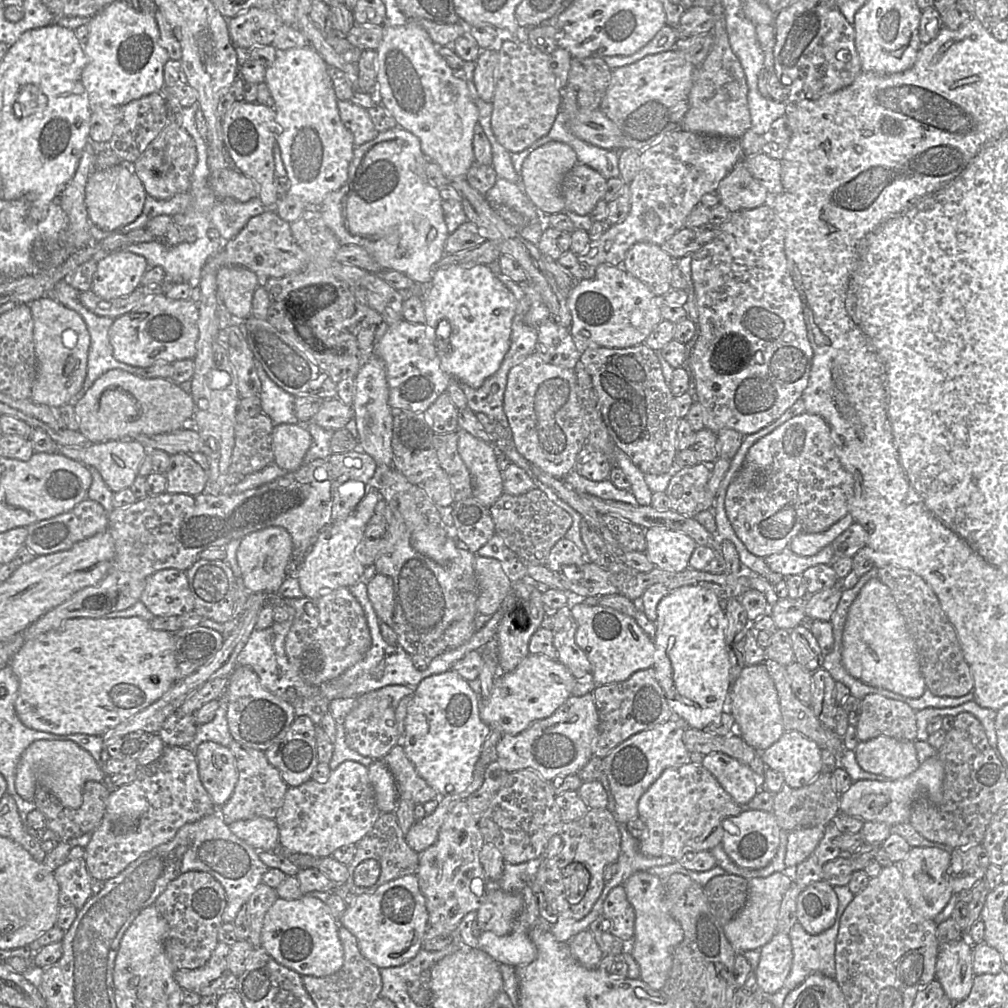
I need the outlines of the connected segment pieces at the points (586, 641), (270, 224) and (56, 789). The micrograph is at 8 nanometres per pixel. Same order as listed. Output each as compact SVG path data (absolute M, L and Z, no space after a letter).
M582 601L571 602L576 621L575 641L591 664L591 674L597 686L627 680L639 670L653 668L655 645L635 618L610 607L588 606Z
M265 210L251 218L243 229L212 255L202 268L202 274L217 272L224 266L242 266L254 272L258 285L265 287L271 279L283 278L302 271L308 264L306 253L294 240L291 223L282 220L275 211Z
M36 740L23 752L16 769L15 788L26 801L33 801L37 785L46 787L68 808L82 804L83 787L87 781L102 782L105 772L94 757L77 743L69 740Z

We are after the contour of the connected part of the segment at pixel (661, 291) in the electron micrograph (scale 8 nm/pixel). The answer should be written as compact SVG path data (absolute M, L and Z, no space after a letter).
M637 242L626 253L622 267L643 282L659 299L672 289L673 259L661 246Z

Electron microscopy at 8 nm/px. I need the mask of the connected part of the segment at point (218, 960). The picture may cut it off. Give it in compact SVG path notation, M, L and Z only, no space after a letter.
M219 942L206 964L197 969L176 970L174 979L183 989L201 997L219 994L230 974L227 964L231 946Z

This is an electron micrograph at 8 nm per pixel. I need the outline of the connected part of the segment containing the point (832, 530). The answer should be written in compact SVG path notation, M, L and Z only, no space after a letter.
M848 513L824 532L795 536L789 548L799 556L813 556L831 544L854 522L853 516Z

